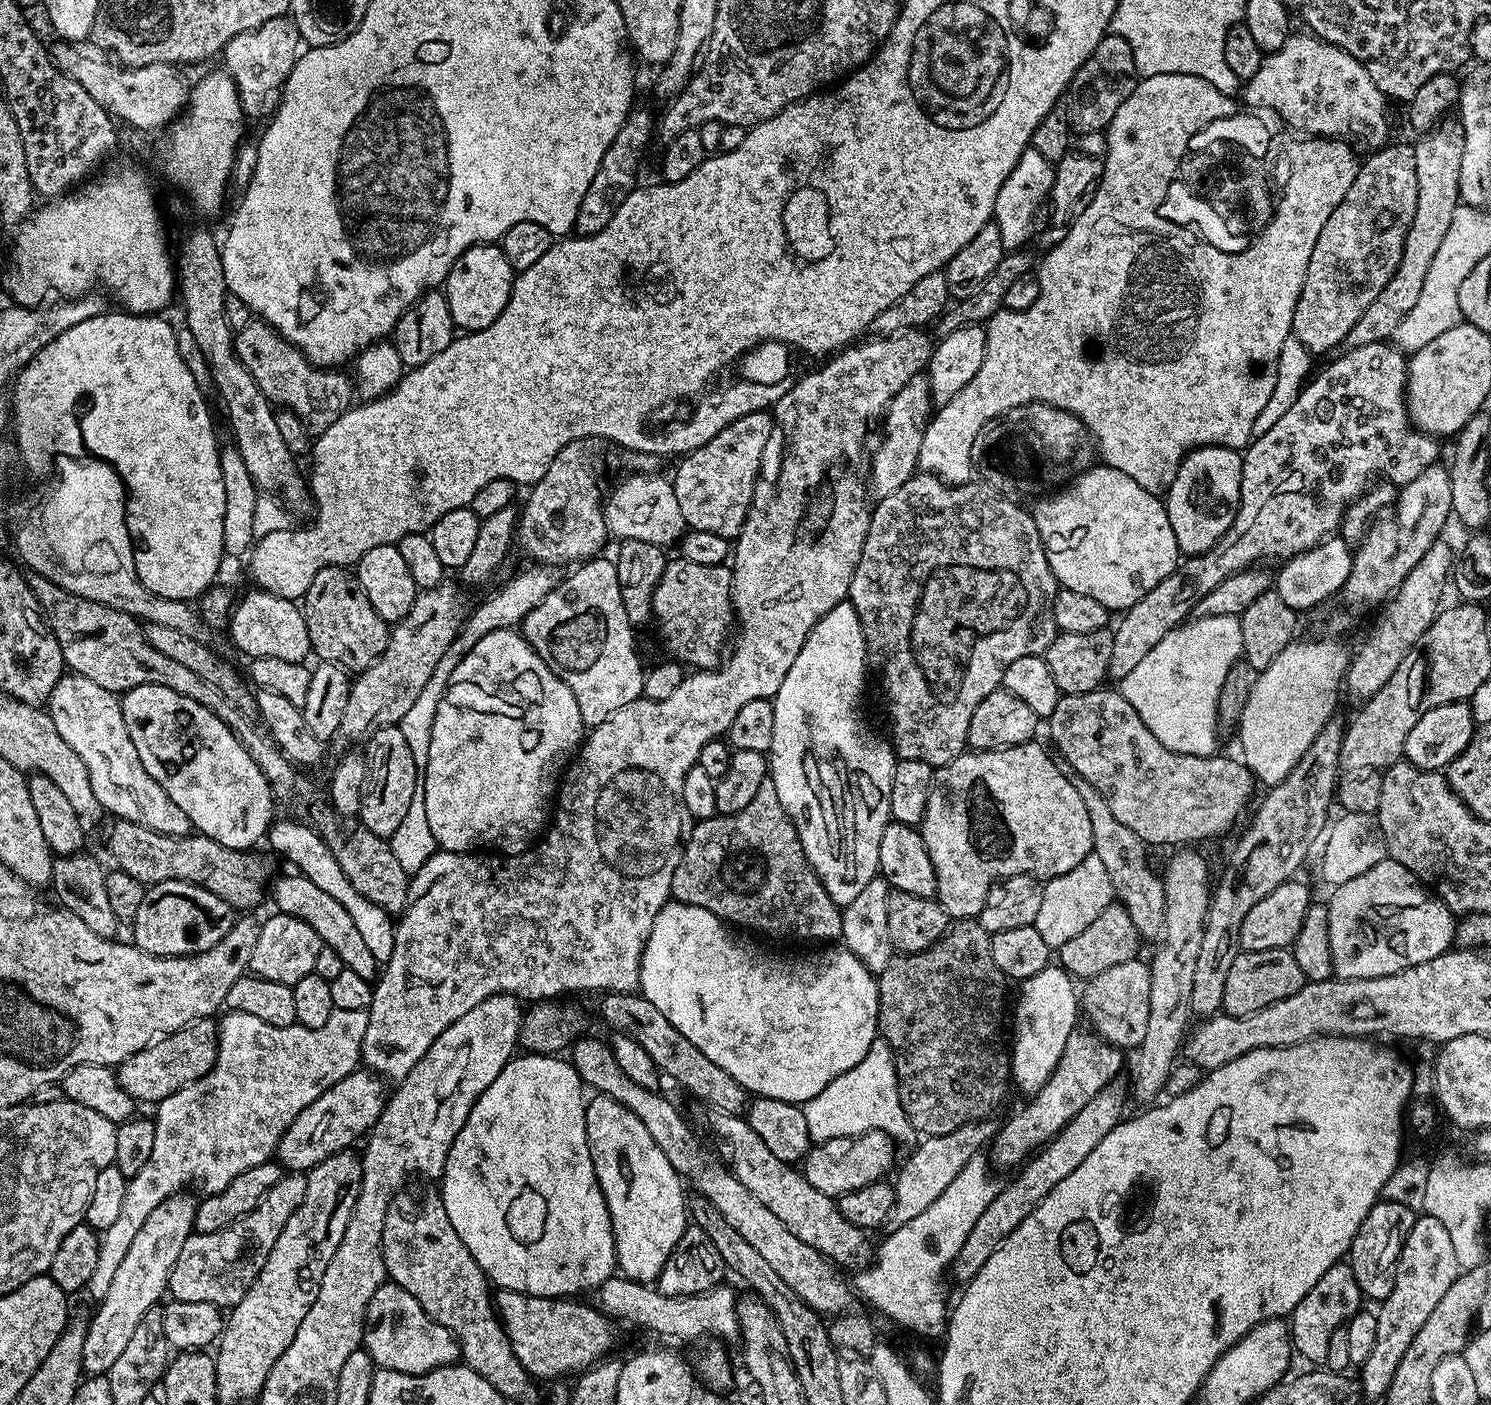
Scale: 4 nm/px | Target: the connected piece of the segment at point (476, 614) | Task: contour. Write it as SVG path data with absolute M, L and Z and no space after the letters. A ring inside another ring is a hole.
M531 565L530 569L522 571L512 580L508 581L502 588L490 595L473 613L467 615L463 627L455 636L454 642L446 648L442 654L441 661L434 666L434 671L430 674L429 681L426 682L425 689L418 694L417 701L406 710L406 714L397 724L406 742L409 743L410 754L414 757L415 764L415 786L413 801L410 808L406 810L406 815L402 818L402 824L398 826L394 834L388 838L391 850L394 852L398 864L408 873L413 873L421 869L422 866L438 850L438 845L434 834L430 831L430 824L426 815L426 796L425 796L425 770L429 764L430 754L430 735L433 730L434 715L438 710L438 703L445 696L448 688L450 675L457 669L459 662L472 652L474 646L493 633L494 630L517 627L523 623L526 614L530 612L539 602L549 593L550 589L556 585L556 577L549 567L543 565Z

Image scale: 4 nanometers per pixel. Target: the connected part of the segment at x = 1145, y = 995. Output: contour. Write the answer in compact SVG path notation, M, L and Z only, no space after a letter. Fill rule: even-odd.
M1142 960L1122 962L1082 984L1082 1004L1088 1007L1094 1031L1121 1050L1139 1048L1142 1038L1146 1038L1146 1025L1150 1019L1150 967Z

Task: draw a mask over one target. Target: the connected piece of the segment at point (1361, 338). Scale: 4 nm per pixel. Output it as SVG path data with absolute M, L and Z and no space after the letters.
M1445 118L1435 128L1428 129L1414 144L1414 174L1418 174L1418 206L1414 206L1414 222L1406 230L1406 242L1402 246L1402 258L1398 270L1386 282L1384 289L1370 302L1370 306L1354 322L1343 342L1345 349L1378 344L1391 337L1392 331L1410 312L1418 294L1422 292L1422 282L1426 280L1426 270L1434 260L1434 253L1442 242L1443 235L1454 219L1454 210L1462 203L1459 194L1459 170L1462 167L1463 126L1459 119Z

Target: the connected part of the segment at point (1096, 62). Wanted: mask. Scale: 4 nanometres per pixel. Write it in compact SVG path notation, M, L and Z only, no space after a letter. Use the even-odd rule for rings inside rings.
M1106 34L1098 42L1098 46L1094 46L1094 54L1090 54L1086 62L1082 62L1082 66L1068 84L1066 107L1073 133L1103 133L1114 114L1118 114L1118 106L1122 106L1122 102L1130 98L1136 88L1137 79L1134 54L1131 53L1126 38Z

